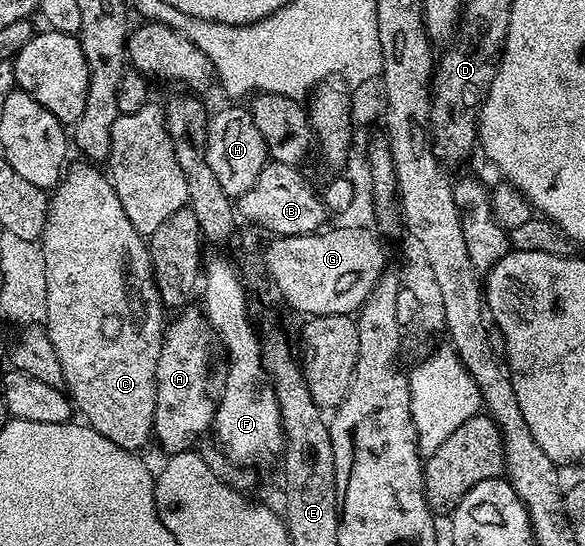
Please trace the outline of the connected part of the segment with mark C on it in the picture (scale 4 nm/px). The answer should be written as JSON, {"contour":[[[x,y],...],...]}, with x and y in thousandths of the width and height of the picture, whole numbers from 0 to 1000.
{"contour":[[[121,299],[111,310],[106,328],[99,332],[99,342],[91,346],[89,357],[84,361],[85,383],[79,394],[79,412],[68,441],[75,502],[80,509],[80,579],[75,599],[89,634],[96,634],[96,656],[103,656],[103,678],[111,716],[116,720],[125,745],[132,753],[133,747],[140,753],[138,767],[171,795],[178,795],[178,802],[185,802],[185,810],[198,810],[198,817],[234,830],[243,824],[236,821],[246,819],[255,806],[260,806],[263,753],[267,751],[267,663],[274,663],[280,588],[285,584],[287,571],[274,546],[274,531],[263,515],[251,441],[243,427],[232,421],[232,414],[226,414],[226,407],[219,407],[219,392],[212,392],[212,377],[205,377],[205,363],[198,355],[186,321],[176,310],[173,315],[168,310],[173,306],[162,304],[159,299],[138,299]]]}

